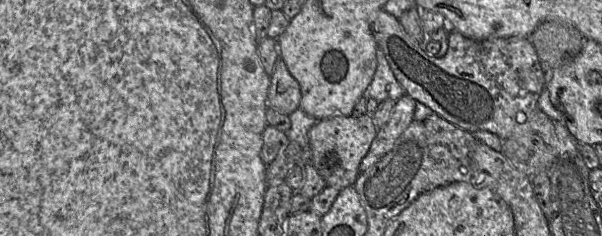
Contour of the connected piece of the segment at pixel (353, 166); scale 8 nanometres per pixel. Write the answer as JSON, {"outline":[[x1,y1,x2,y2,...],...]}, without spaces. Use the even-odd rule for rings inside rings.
{"outline":[[368,114,360,117,334,115,318,120,309,130,310,163,325,180,328,187,338,191,355,183,359,166,367,154,378,128]]}

